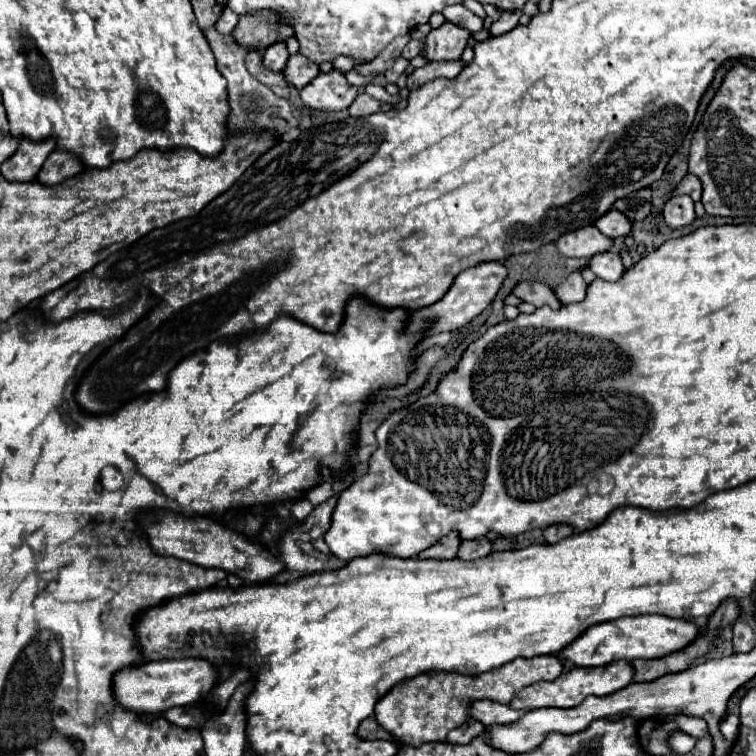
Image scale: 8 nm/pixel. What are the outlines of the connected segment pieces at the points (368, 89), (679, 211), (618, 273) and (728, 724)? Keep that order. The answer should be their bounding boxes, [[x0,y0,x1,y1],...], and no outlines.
[[364,83,388,103],[662,195,696,229],[590,251,624,281],[720,715,740,741]]

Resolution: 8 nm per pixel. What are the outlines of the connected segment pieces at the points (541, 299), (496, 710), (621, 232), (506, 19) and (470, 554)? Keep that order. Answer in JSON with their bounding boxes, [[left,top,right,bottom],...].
[[514,281,562,309],[470,701,524,727],[594,209,632,239],[490,11,522,35],[458,537,492,561]]

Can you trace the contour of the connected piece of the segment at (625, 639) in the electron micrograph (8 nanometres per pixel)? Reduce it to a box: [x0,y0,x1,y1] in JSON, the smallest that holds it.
[560,615,700,667]

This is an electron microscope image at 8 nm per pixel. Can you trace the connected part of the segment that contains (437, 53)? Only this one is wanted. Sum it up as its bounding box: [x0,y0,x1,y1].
[424,21,470,61]

